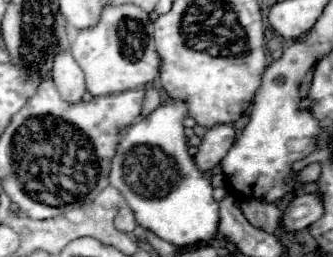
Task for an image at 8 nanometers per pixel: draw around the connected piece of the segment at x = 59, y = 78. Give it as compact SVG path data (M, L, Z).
M69 51L59 53L59 57L55 57L51 77L53 77L57 91L63 97L63 101L73 103L73 105L83 101L83 93L85 93L83 71L79 69L79 65L75 63L75 59L71 57Z

